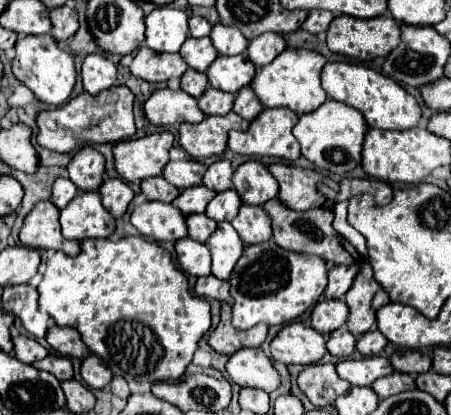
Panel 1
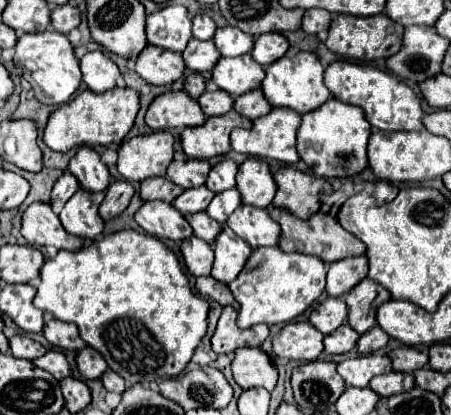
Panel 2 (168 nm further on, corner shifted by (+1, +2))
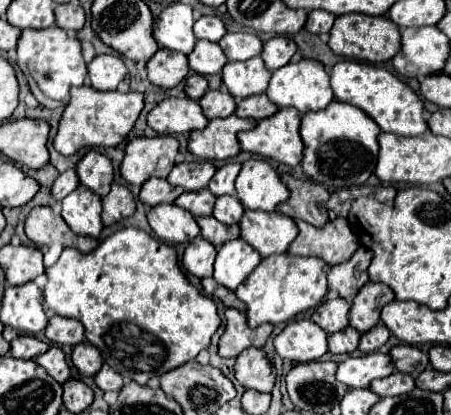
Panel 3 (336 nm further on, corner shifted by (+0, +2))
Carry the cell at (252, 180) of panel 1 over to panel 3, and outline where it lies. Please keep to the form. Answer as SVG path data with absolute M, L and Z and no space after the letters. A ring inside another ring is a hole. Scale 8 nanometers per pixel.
M249 159L243 163L235 181L237 199L245 209L275 211L277 203L289 199L289 189L281 183L275 169L261 159Z

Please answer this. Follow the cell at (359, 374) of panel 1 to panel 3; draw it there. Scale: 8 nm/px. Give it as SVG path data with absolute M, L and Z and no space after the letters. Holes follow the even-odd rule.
M367 353L361 357L349 357L337 367L337 379L347 387L369 387L373 379L387 377L395 371L395 365L385 353Z

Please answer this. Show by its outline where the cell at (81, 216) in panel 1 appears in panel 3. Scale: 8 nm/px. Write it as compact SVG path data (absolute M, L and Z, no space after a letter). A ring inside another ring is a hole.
M79 185L73 193L69 193L63 199L61 215L77 235L99 237L103 229L101 209L103 209L101 197L85 189L85 185Z

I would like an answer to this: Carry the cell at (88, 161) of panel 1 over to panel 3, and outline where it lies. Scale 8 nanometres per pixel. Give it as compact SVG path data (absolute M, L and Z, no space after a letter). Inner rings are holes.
M89 151L77 163L77 175L87 189L97 193L99 197L105 197L113 183L113 165L105 155L97 151Z

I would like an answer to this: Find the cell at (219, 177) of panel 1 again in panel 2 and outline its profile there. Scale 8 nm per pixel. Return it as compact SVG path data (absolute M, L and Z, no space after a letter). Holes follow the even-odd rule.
M220 161L216 163L210 173L208 173L208 179L206 179L206 187L214 193L220 193L220 191L226 191L226 189L232 189L236 187L236 171L238 171L238 165L234 161Z

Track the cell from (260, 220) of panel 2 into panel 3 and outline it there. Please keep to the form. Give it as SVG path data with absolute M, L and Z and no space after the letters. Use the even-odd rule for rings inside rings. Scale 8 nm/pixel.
M245 211L241 223L241 239L249 243L263 257L285 253L297 237L297 225L293 219L281 213Z

